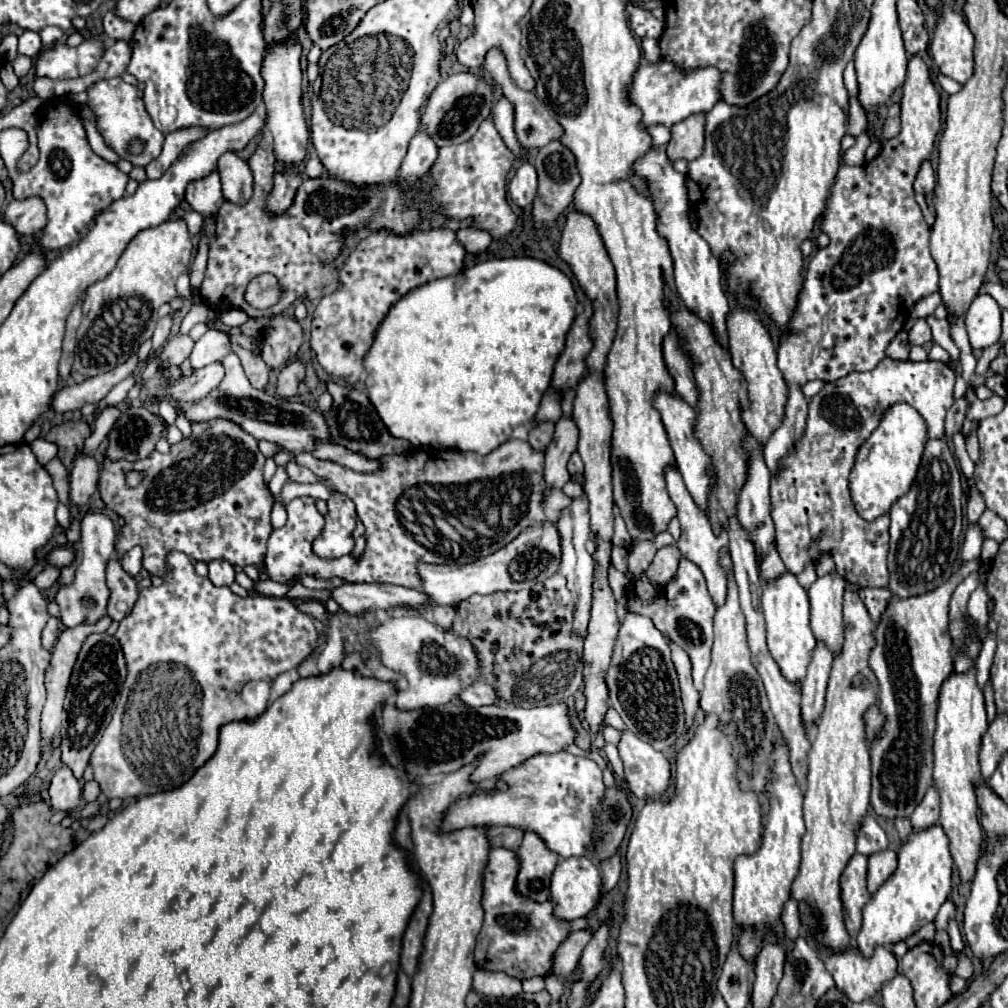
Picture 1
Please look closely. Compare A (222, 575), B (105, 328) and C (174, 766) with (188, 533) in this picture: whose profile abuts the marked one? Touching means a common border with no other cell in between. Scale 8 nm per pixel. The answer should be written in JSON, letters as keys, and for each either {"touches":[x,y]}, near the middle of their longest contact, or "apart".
{"A":{"touches":[224,560]},"B":"apart","C":{"touches":[171,552]}}

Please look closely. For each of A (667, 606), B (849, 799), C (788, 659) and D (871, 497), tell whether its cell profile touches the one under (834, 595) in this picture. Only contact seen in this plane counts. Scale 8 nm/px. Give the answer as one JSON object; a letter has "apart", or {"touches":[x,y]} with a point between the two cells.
{"A":"apart","B":{"touches":[842,622]},"C":{"touches":[809,615]},"D":"apart"}

